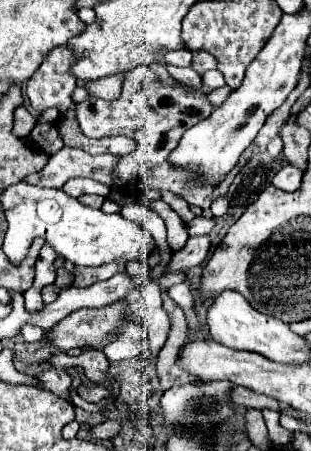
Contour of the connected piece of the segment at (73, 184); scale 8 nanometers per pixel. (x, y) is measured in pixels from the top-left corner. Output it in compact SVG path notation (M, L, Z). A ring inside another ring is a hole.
M72 179L68 181L62 191L70 197L80 197L80 195L102 195L106 197L110 193L110 189L94 179Z

